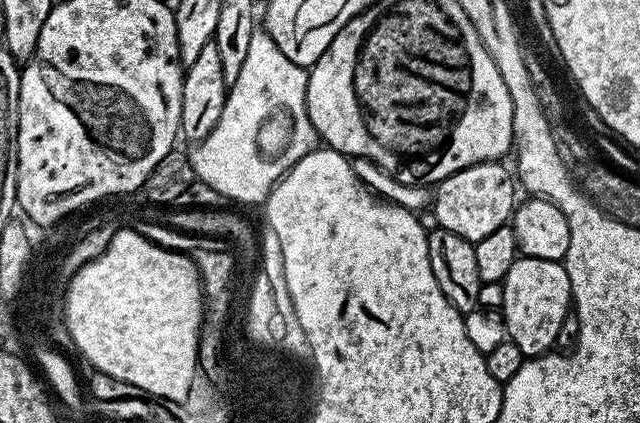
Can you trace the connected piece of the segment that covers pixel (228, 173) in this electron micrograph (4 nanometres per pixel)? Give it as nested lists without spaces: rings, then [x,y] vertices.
[[[255,30],[252,34],[252,43],[248,45],[248,54],[244,58],[244,70],[240,70],[240,74],[236,74],[236,82],[229,85],[226,93],[226,101],[224,102],[224,110],[220,114],[220,122],[216,122],[216,126],[212,130],[212,134],[208,134],[206,140],[199,140],[193,145],[194,149],[189,149],[188,155],[192,166],[194,167],[195,177],[199,181],[202,180],[214,192],[219,192],[222,196],[227,196],[230,200],[239,200],[242,204],[258,204],[261,205],[274,188],[274,183],[280,180],[285,172],[292,166],[296,166],[296,162],[300,162],[300,158],[304,158],[304,154],[313,152],[319,147],[320,141],[317,130],[312,126],[312,122],[308,118],[308,110],[306,109],[306,87],[308,86],[307,69],[300,67],[296,62],[292,62],[292,58],[273,40],[270,36],[262,36],[262,32]]]

